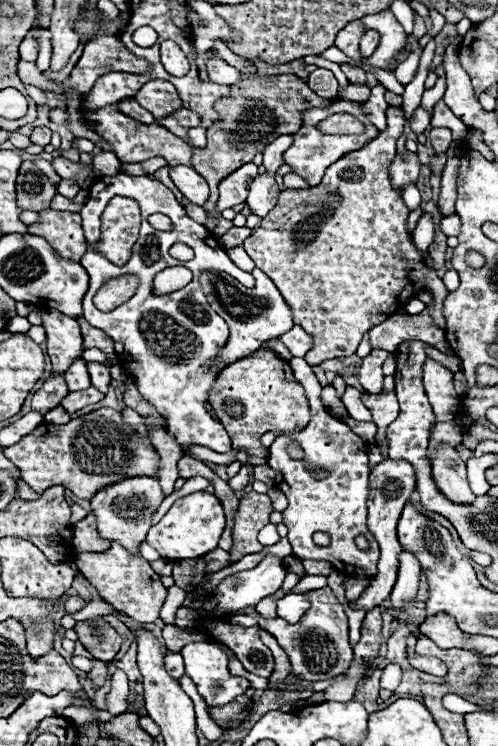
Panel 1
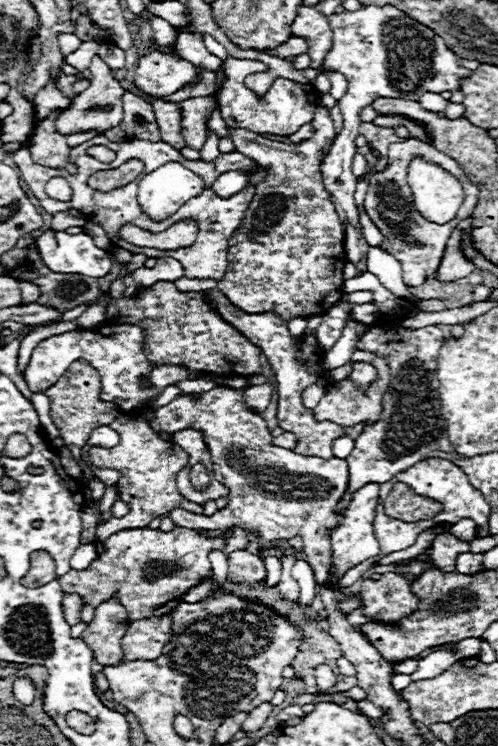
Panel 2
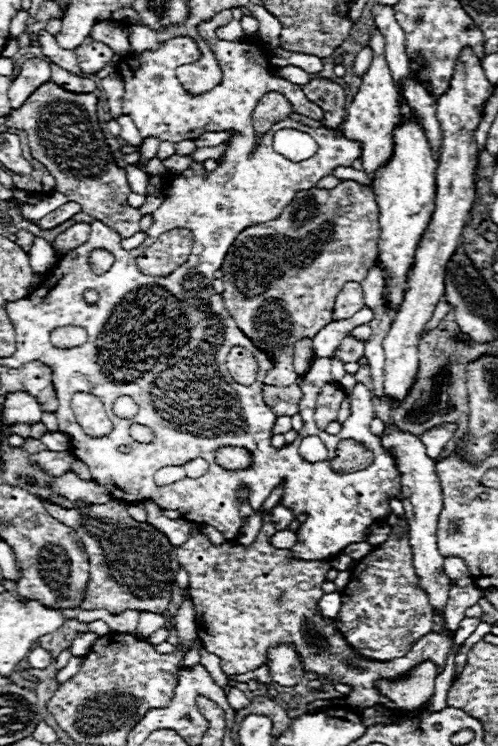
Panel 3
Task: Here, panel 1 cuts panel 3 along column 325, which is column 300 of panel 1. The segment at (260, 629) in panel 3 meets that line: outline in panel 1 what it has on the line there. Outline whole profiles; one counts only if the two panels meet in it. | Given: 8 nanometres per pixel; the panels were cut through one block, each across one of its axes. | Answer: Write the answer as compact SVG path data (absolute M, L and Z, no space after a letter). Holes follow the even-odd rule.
M286 556L286 558L284 558L284 564L286 564L288 572L294 572L294 574L298 574L300 578L304 578L304 576L306 576L306 572L304 572L304 566L302 566L302 560L298 560L296 556ZM330 588L308 590L302 594L308 598L310 608L296 624L288 624L282 618L262 618L256 612L256 608L244 608L242 614L256 616L258 626L270 632L278 640L278 644L286 650L292 662L292 674L296 674L300 680L318 682L318 680L328 680L338 674L344 674L350 668L354 654L348 644L348 620L346 620L342 604L336 600Z

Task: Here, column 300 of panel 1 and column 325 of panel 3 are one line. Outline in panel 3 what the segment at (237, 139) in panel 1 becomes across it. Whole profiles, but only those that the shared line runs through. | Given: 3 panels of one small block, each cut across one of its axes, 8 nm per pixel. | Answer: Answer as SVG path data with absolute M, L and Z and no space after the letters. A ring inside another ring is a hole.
M314 78L308 84L302 86L303 92L307 98L310 98L314 104L318 104L324 110L324 120L315 120L298 114L298 122L312 128L340 128L344 122L344 88L324 80L324 78Z

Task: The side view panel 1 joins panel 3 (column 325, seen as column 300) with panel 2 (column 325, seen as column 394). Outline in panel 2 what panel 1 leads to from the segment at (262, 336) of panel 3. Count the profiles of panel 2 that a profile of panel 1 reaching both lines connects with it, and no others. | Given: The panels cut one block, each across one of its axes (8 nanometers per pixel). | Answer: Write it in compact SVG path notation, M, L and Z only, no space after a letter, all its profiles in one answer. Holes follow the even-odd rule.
M218 104L210 114L210 132L216 132L220 138L230 136L236 152L242 152L268 168L268 176L256 188L254 200L250 202L238 232L230 238L228 270L218 282L218 290L244 312L278 312L282 320L288 322L296 316L324 314L342 298L342 268L346 264L342 244L344 224L340 222L320 176L320 164L336 134L328 108L316 108L312 126L316 126L312 140L282 144L244 128L228 128L220 118ZM304 294L306 302L298 302Z

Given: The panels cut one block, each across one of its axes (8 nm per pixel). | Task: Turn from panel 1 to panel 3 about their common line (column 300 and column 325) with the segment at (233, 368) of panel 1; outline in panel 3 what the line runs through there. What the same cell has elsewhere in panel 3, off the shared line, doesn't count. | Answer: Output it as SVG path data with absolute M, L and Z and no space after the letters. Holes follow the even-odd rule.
M330 382L330 384L326 384L322 388L322 392L318 396L316 414L314 414L314 420L316 420L318 428L324 430L332 420L336 420L342 398L344 398L344 390L342 390L342 386L338 382Z

